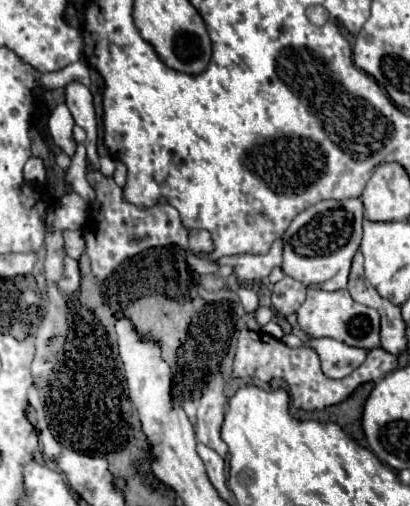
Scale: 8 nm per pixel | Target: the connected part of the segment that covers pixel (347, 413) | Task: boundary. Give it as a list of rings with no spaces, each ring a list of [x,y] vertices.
[[[363,384],[359,386],[347,400],[331,406],[331,408],[325,408],[325,410],[317,411],[305,411],[296,410],[293,415],[298,420],[315,420],[317,422],[335,422],[337,426],[343,428],[343,432],[353,438],[355,442],[361,442],[363,440],[363,430],[361,430],[361,416],[363,416],[363,406],[365,406],[365,400],[371,392],[373,384]]]

